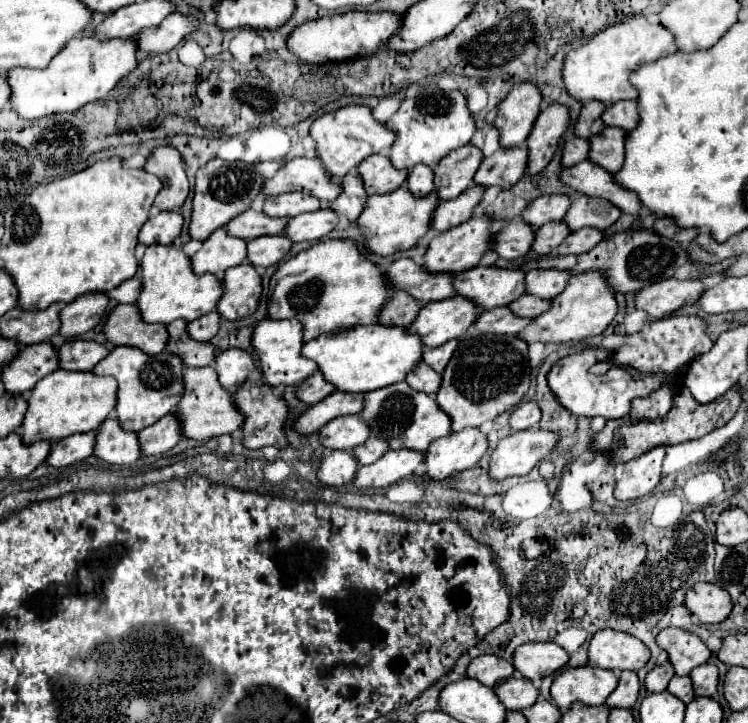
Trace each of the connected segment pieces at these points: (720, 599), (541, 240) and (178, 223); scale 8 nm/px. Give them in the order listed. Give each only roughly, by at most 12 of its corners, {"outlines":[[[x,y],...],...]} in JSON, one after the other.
{"outlines":[[[716,583],[688,591],[686,607],[702,623],[722,623],[732,599]],[[564,221],[536,229],[530,251],[548,255],[570,231]],[[160,211],[142,225],[142,245],[170,245],[184,219]]]}

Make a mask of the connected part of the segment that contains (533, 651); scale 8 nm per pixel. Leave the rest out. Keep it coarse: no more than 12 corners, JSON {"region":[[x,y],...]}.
{"region":[[548,643],[520,645],[514,667],[526,679],[546,677],[568,663],[568,653]]}

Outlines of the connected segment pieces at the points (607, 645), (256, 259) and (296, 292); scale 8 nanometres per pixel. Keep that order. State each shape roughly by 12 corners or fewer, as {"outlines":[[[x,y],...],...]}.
{"outlines":[[[604,629],[588,659],[610,671],[638,671],[650,651],[628,633]],[[284,235],[248,241],[246,259],[270,267],[284,259],[292,241]],[[328,239],[276,269],[270,319],[304,341],[376,323],[392,293],[354,241]]]}

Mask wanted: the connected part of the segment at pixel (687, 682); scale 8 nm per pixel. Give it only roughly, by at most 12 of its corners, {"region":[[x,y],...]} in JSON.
{"region":[[678,677],[670,679],[668,691],[680,697],[684,703],[694,699],[692,679]]}

